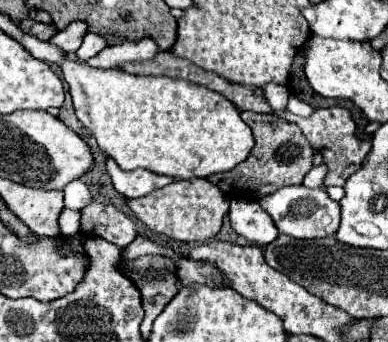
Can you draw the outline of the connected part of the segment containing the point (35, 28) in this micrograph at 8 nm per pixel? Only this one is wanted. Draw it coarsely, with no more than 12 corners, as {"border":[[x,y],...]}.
{"border":[[32,18],[20,22],[24,32],[50,40],[56,34],[54,24],[40,24]]}

